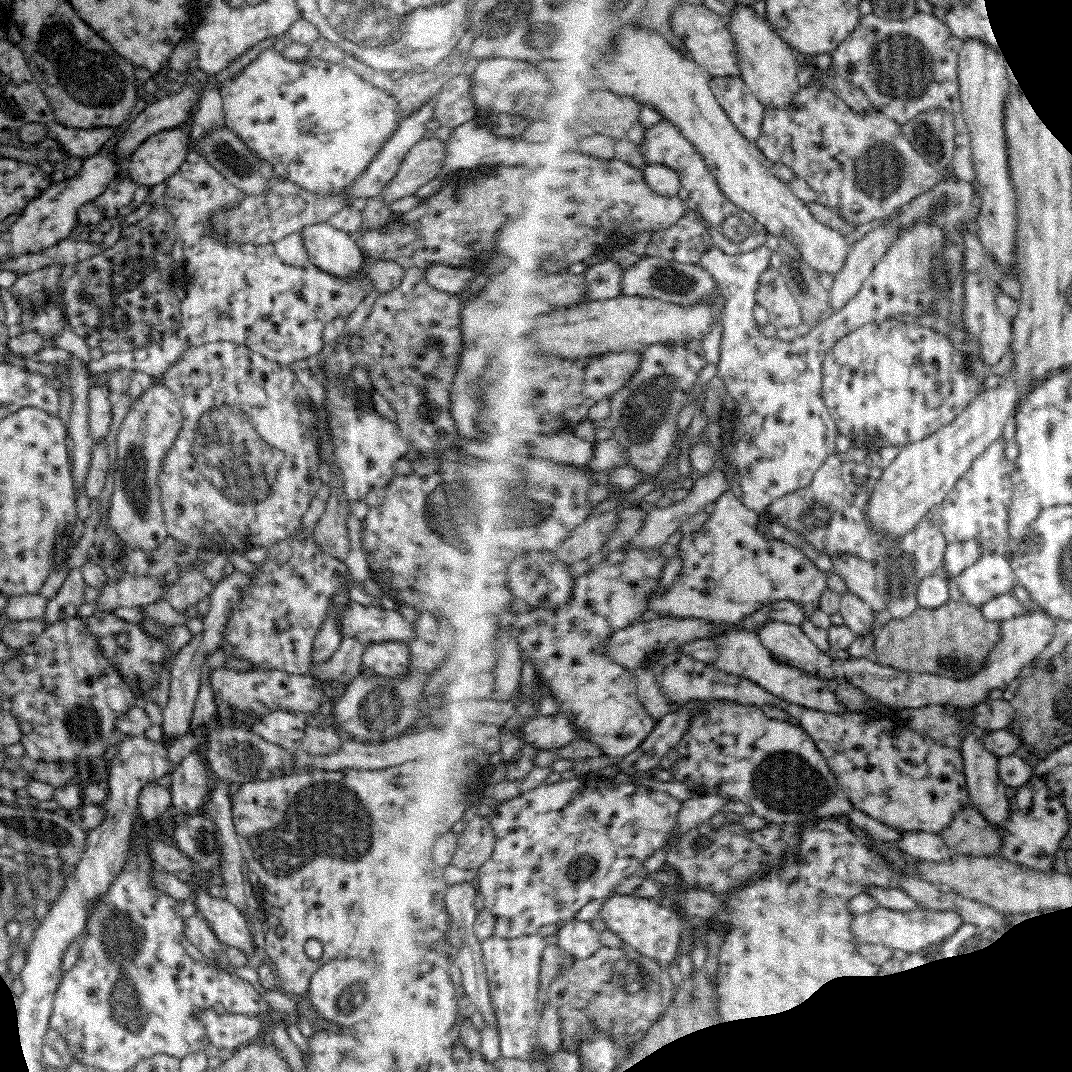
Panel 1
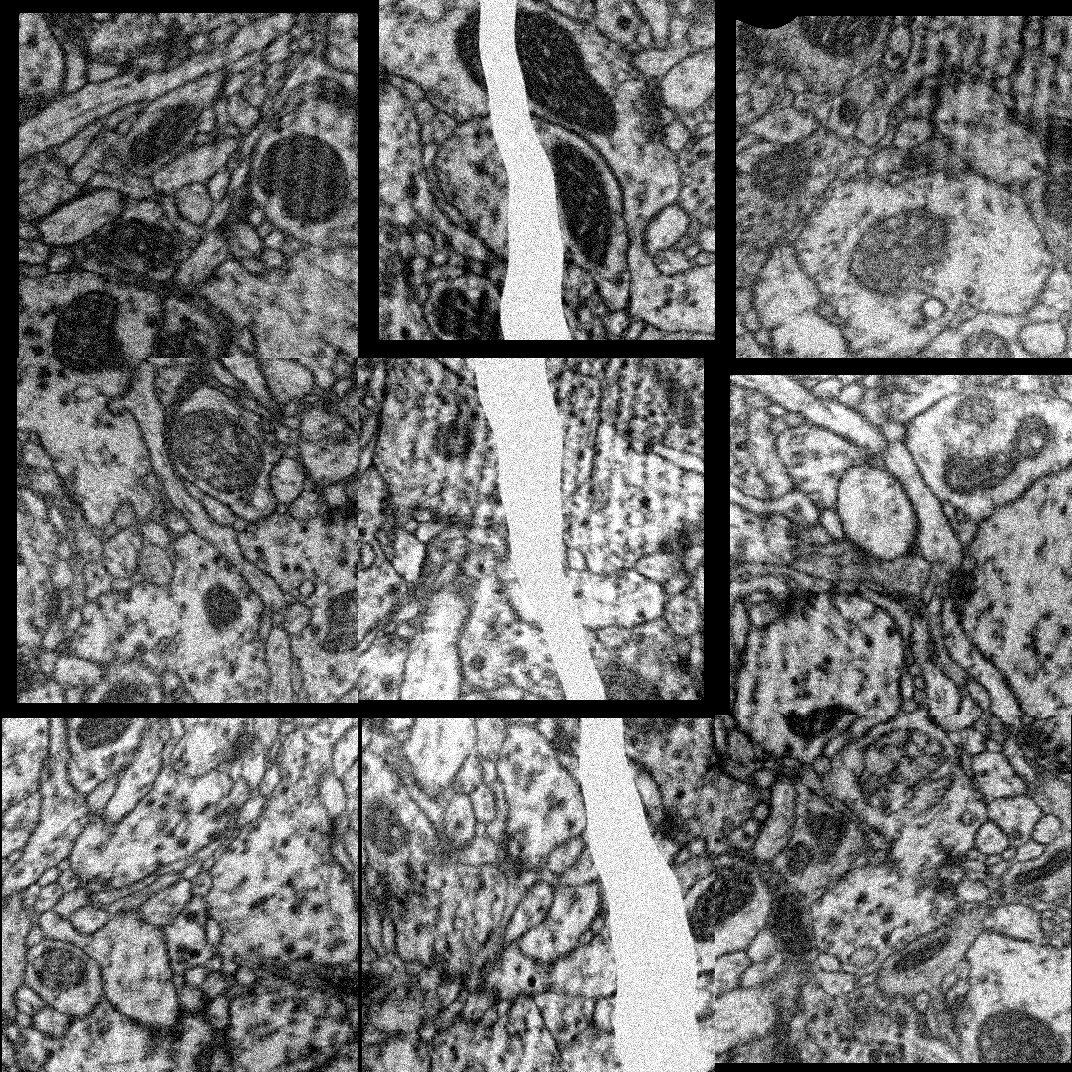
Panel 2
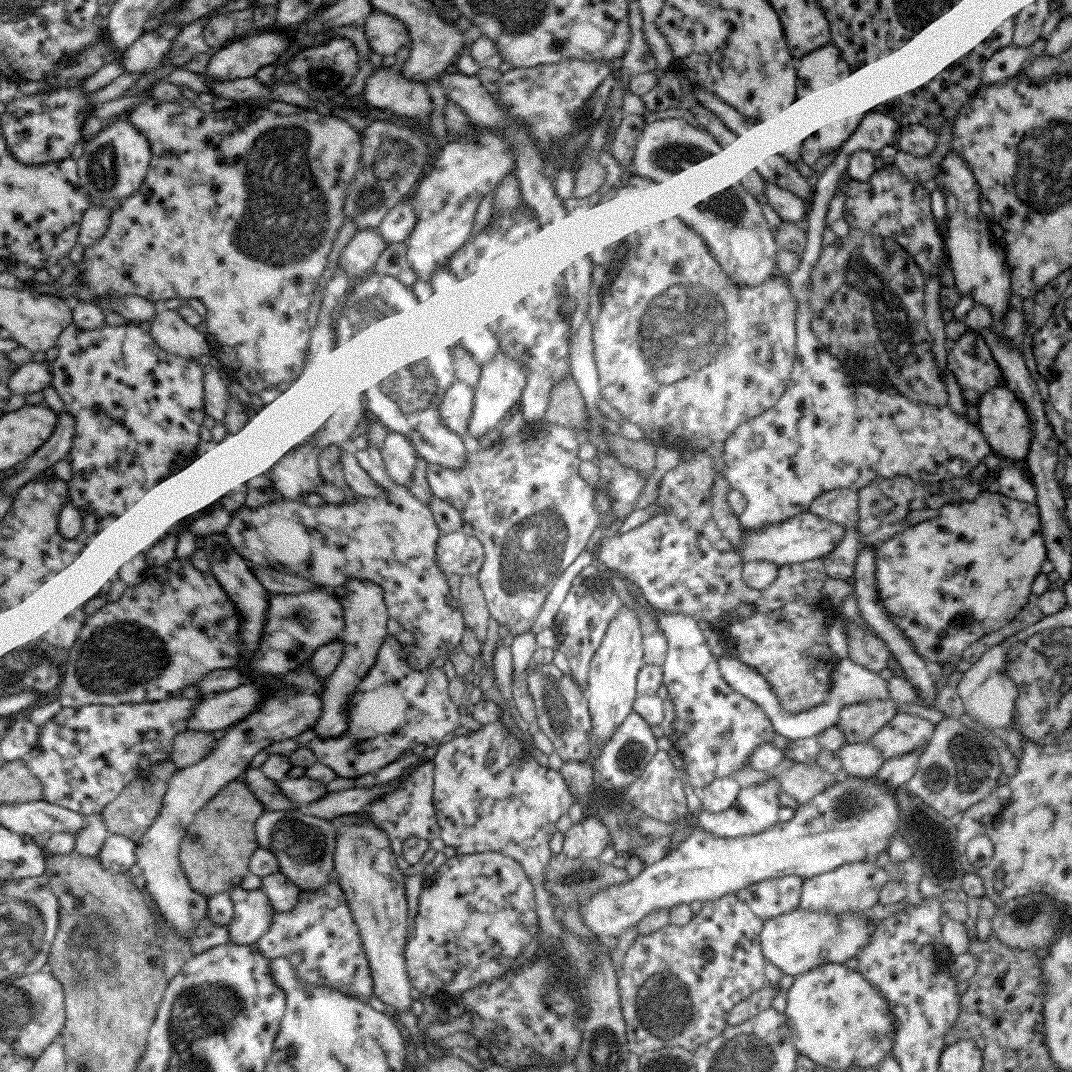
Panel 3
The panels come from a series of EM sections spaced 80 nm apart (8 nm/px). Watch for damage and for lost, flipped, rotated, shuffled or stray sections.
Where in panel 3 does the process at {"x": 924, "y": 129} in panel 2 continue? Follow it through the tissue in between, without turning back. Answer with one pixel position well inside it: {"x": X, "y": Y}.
{"x": 1068, "y": 30}

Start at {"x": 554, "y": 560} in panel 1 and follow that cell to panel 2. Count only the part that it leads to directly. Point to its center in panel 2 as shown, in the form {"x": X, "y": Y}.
{"x": 294, "y": 618}

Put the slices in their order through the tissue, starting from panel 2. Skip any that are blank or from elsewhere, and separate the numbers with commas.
2, 3, 1

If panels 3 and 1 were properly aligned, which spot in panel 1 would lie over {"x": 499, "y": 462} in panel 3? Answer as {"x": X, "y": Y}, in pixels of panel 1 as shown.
{"x": 410, "y": 593}

